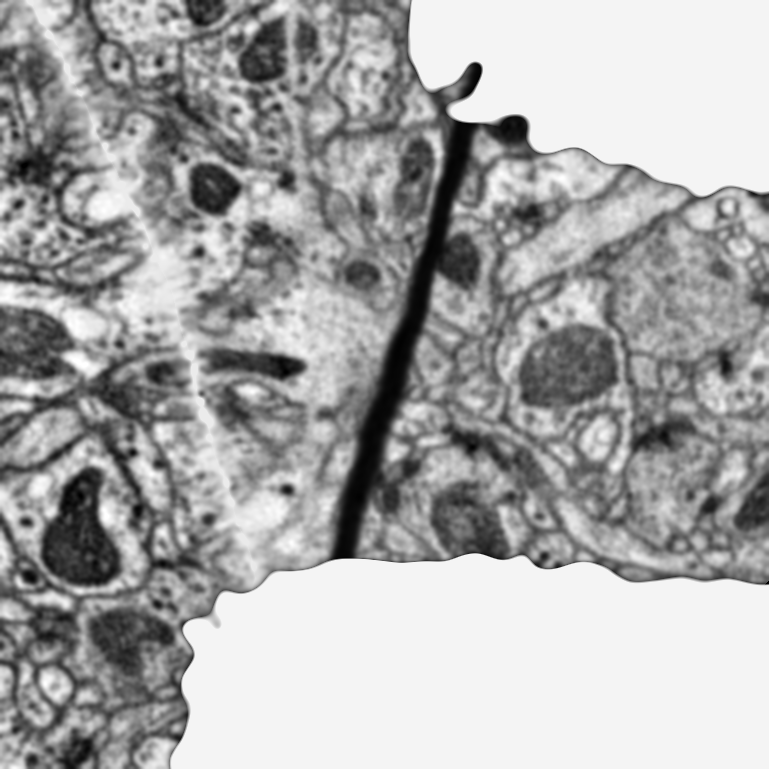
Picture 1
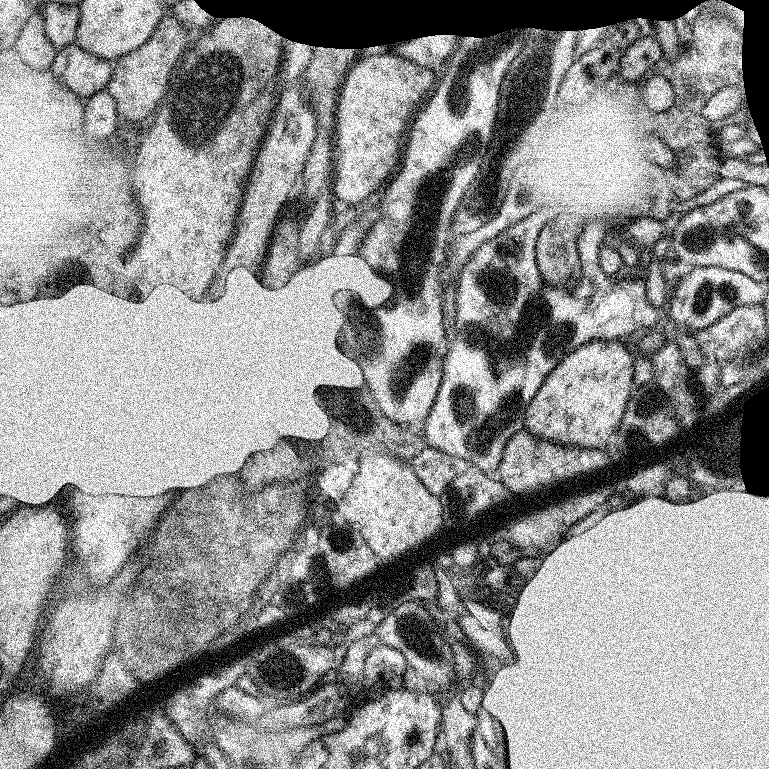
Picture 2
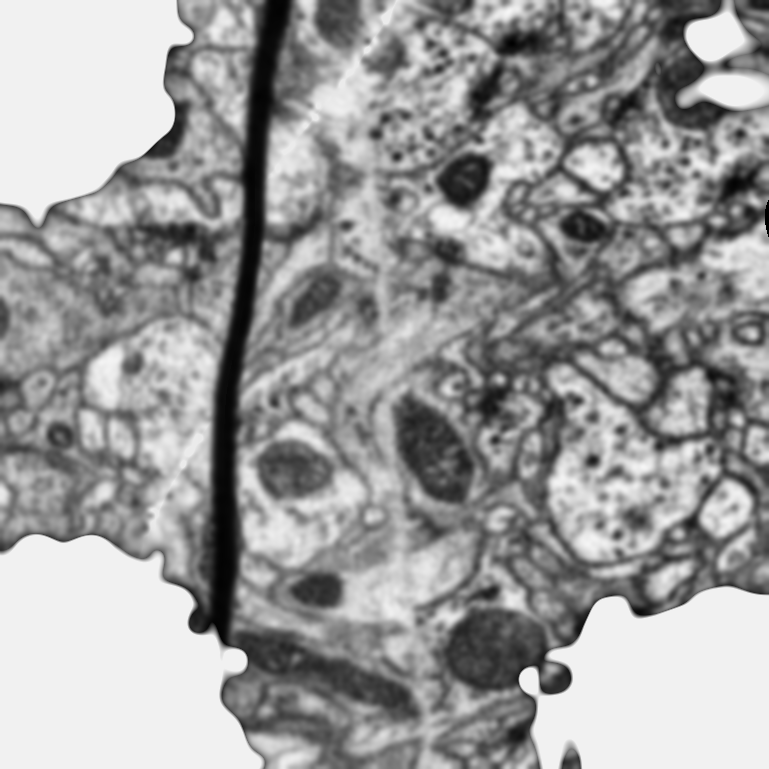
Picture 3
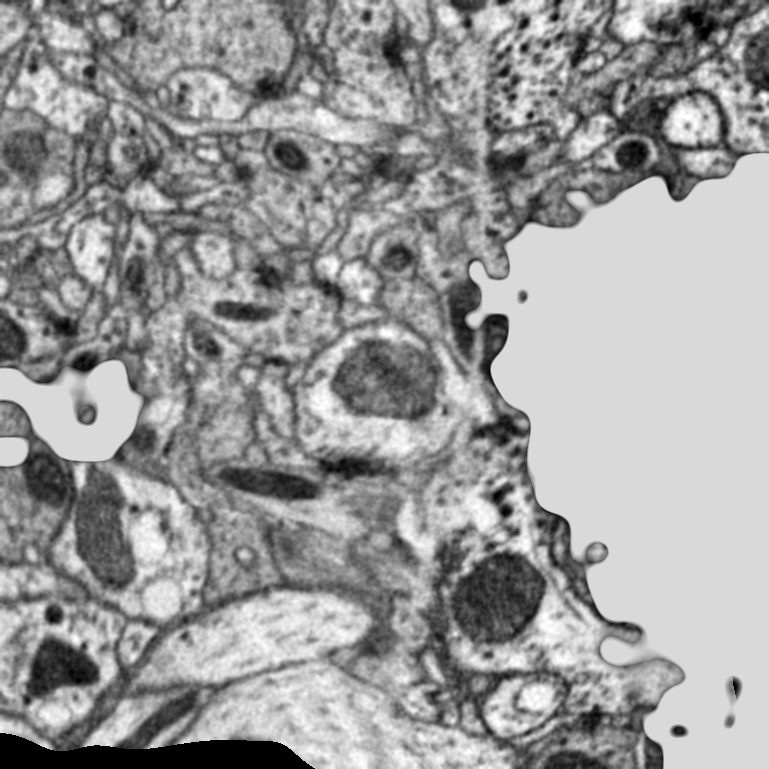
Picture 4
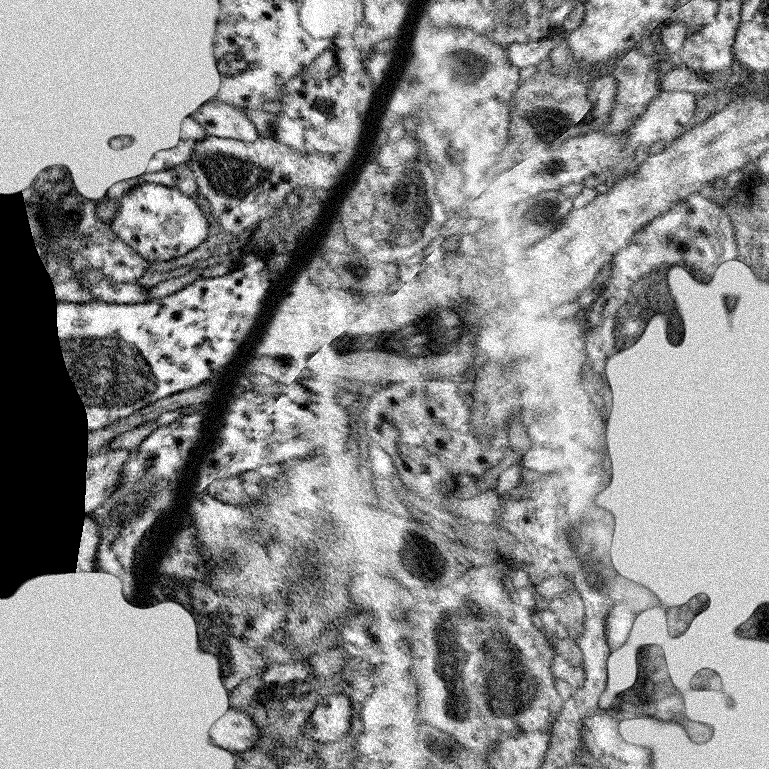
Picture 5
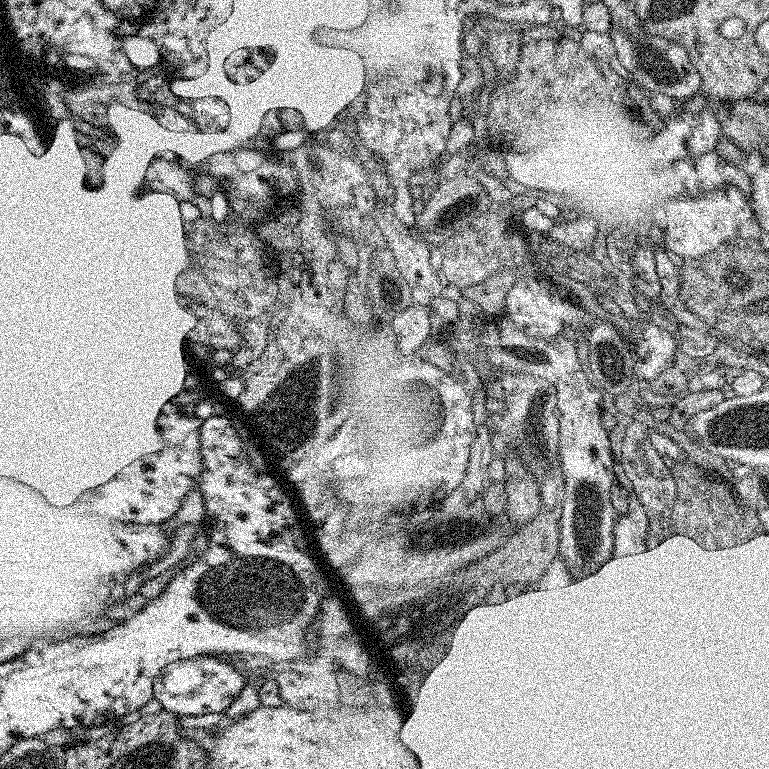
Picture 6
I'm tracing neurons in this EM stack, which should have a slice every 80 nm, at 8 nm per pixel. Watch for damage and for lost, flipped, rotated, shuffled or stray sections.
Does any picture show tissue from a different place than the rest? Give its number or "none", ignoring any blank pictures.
2

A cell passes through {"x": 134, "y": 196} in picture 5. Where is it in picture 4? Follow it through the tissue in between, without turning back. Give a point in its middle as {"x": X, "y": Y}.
{"x": 695, "y": 120}

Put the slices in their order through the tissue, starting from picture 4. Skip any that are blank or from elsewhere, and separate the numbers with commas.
4, 6, 3, 1, 5

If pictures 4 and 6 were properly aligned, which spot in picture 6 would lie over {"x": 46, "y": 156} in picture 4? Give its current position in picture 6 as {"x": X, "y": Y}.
{"x": 715, "y": 282}

